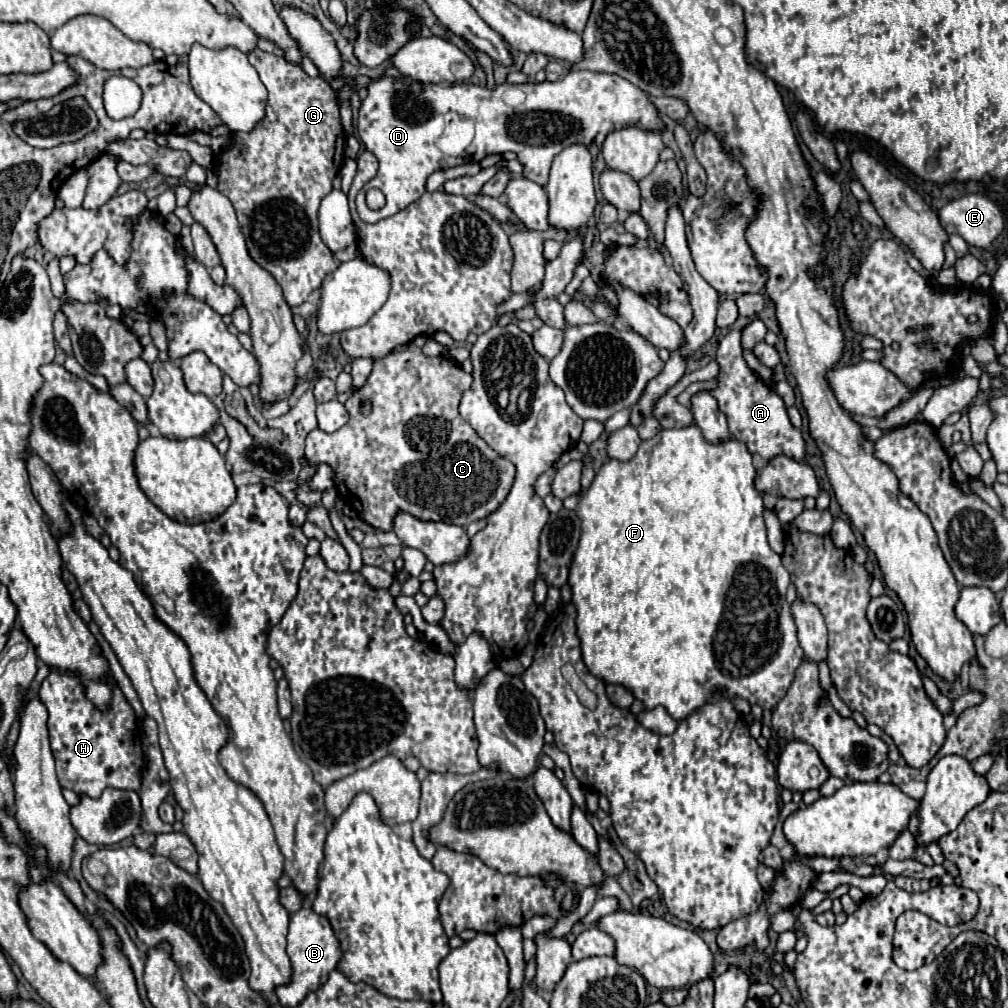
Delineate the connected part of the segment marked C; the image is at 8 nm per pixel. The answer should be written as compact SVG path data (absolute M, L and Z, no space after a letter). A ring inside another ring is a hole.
M410 344L408 350L392 352L374 362L374 370L366 384L346 402L350 420L332 434L320 428L312 430L306 438L306 456L316 464L332 466L336 472L334 484L340 500L350 504L362 520L374 528L380 526L380 530L392 530L396 510L408 510L422 520L440 520L456 526L468 526L478 518L488 518L506 500L516 468L494 452L472 430L472 426L460 418L458 404L470 384L472 374L466 374L456 362L446 356L428 358L418 346ZM362 400L372 402L372 412L368 416L360 414Z

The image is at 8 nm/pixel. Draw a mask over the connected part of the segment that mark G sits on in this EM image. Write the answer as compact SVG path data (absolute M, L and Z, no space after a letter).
M258 48L248 54L248 60L268 88L266 118L252 132L236 132L232 138L234 144L220 152L216 164L220 178L218 192L232 202L250 256L276 278L284 300L290 306L300 306L336 266L332 252L318 234L318 206L332 192L332 180L344 162L346 132L340 124L336 92L322 76L312 78L300 66Z

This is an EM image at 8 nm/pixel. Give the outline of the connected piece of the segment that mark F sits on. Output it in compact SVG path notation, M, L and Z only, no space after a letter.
M696 424L692 426L686 426L686 428L674 428L674 430L662 430L660 434L656 434L656 438L650 438L650 440L644 440L636 452L636 456L628 462L618 462L618 460L608 460L602 464L602 468L598 470L592 486L582 494L580 498L580 510L576 506L576 514L578 518L582 520L582 536L580 536L580 544L574 552L574 560L572 560L572 566L570 566L570 576L568 576L568 584L572 588L572 604L576 606L576 628L577 636L580 639L580 646L582 646L582 660L584 664L588 666L590 674L604 680L606 684L620 684L624 686L626 690L630 690L634 694L636 700L640 700L644 704L644 710L652 710L656 706L664 706L666 712L676 720L684 720L688 718L692 712L696 712L698 708L702 708L704 704L716 700L716 698L744 698L750 702L750 706L758 704L762 706L764 710L772 710L776 706L776 702L780 702L788 690L788 686L792 684L794 680L794 672L796 668L800 666L802 658L804 658L804 652L798 644L798 638L796 638L796 626L792 622L792 614L790 614L790 606L786 602L786 588L788 588L788 580L790 580L790 574L788 570L782 566L782 560L780 556L768 546L768 540L766 540L766 526L764 526L764 518L762 518L762 512L764 512L764 504L762 504L762 496L756 492L754 488L754 476L756 476L756 468L752 464L752 454L748 452L748 448L742 444L742 442L736 442L736 440L730 440L730 442L720 442L720 444L710 444L704 440L700 428Z

